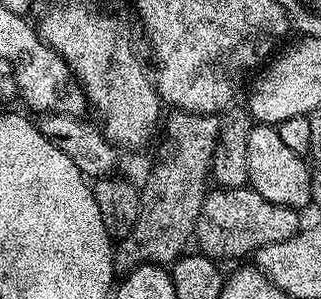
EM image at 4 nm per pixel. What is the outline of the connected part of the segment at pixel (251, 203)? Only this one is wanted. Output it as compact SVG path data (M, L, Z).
M251 187L219 188L206 191L203 210L199 210L199 222L195 233L195 244L200 251L218 261L233 260L236 256L252 257L263 246L275 242L287 242L295 233L301 231L302 213L275 202L267 202L263 194Z

